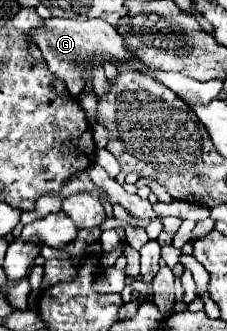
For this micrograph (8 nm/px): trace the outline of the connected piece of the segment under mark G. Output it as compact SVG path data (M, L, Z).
M48 17L44 19L42 27L36 27L30 31L30 41L34 41L48 63L48 69L58 75L66 87L72 99L78 100L80 93L84 91L84 85L88 83L88 73L84 69L84 63L90 61L128 61L130 53L126 53L126 47L122 43L122 37L114 29L114 25L106 23L104 19L86 19L86 21L72 21L62 17Z

